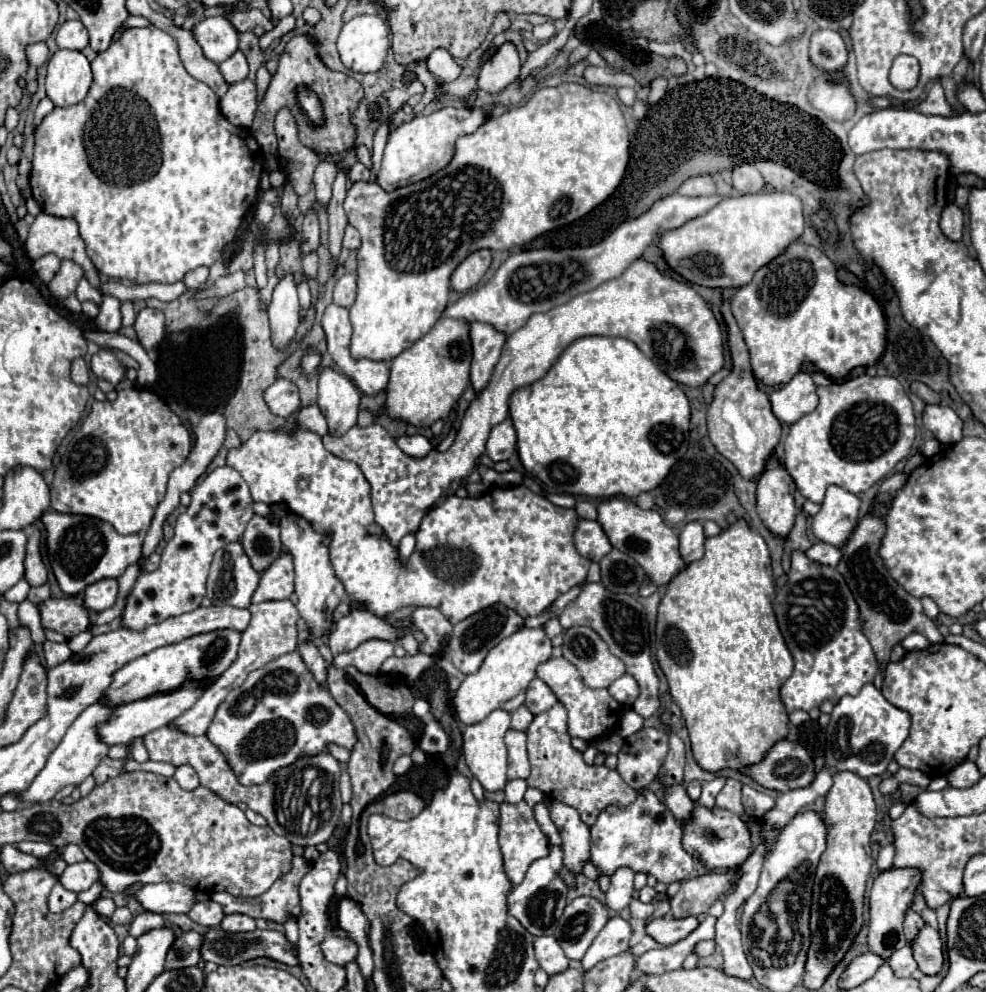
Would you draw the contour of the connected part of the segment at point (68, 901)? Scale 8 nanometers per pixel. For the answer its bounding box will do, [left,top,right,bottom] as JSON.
[48,881,76,913]

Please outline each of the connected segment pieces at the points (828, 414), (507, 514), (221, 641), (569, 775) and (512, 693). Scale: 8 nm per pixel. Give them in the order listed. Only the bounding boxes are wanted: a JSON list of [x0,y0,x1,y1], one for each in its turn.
[[782,375,916,503],[226,429,590,623],[104,631,240,705],[526,703,638,827],[454,627,552,725]]

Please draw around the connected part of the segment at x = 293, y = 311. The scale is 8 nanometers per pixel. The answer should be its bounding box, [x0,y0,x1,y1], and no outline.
[268,273,300,347]

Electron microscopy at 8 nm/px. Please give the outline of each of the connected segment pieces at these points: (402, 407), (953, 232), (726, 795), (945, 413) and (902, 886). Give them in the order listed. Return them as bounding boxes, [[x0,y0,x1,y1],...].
[[386,317,470,427],[940,203,964,241],[716,779,750,821],[922,405,962,443],[868,867,922,959]]

